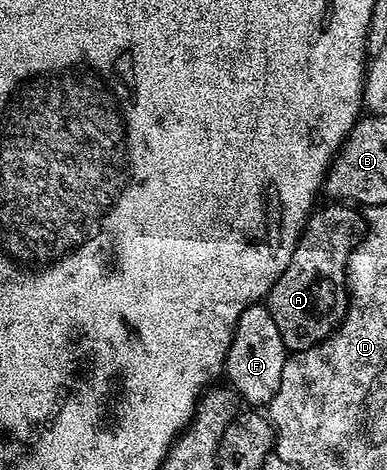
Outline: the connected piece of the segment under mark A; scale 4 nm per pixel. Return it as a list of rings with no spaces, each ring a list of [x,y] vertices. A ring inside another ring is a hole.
[[[341,201],[328,205],[330,207],[318,206],[310,214],[287,269],[283,269],[279,281],[275,281],[267,296],[271,318],[289,353],[302,351],[328,339],[341,326],[349,309],[346,282],[349,254],[364,232],[365,220],[356,206]]]

